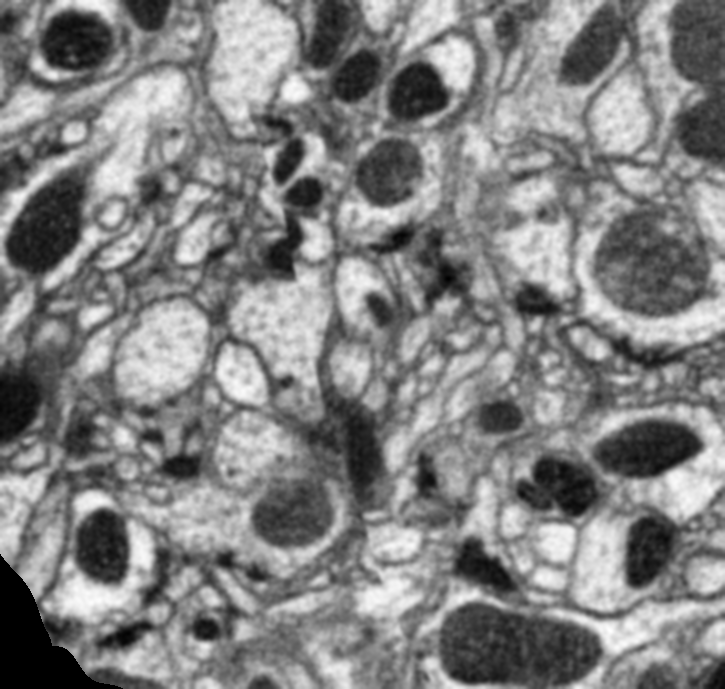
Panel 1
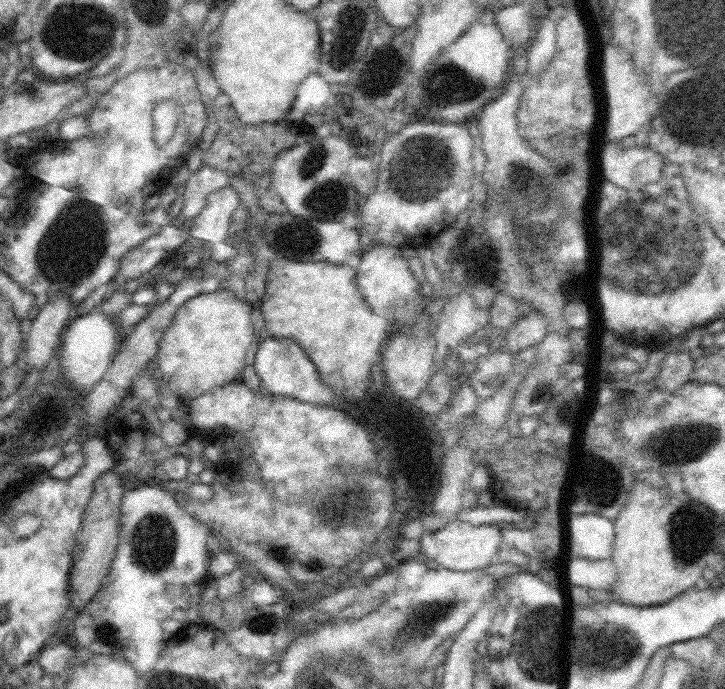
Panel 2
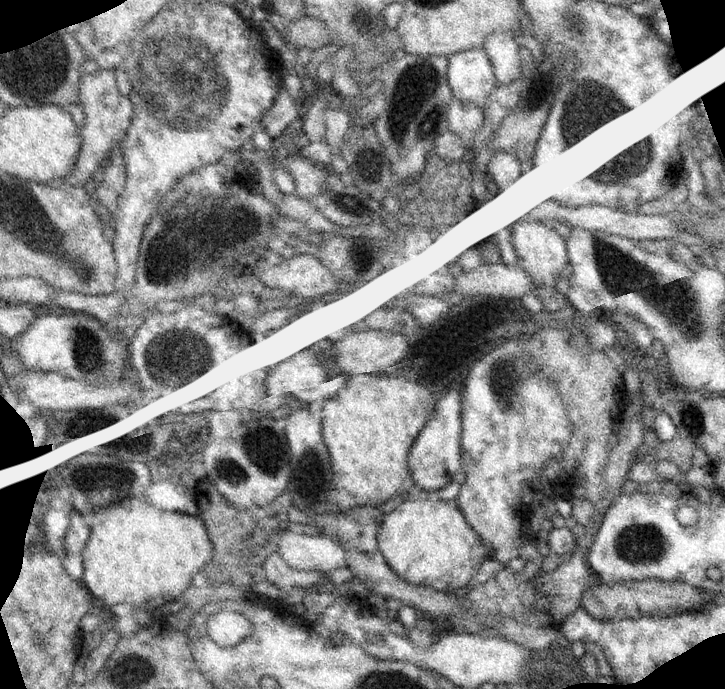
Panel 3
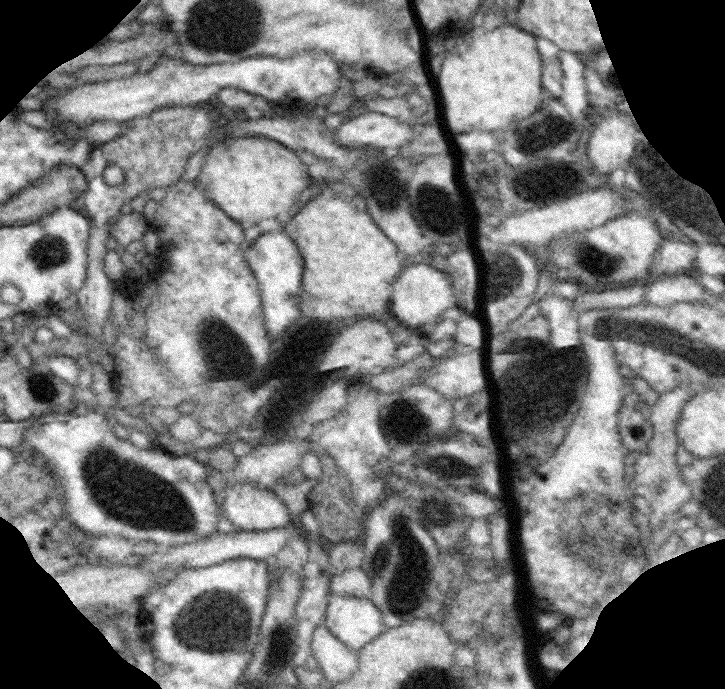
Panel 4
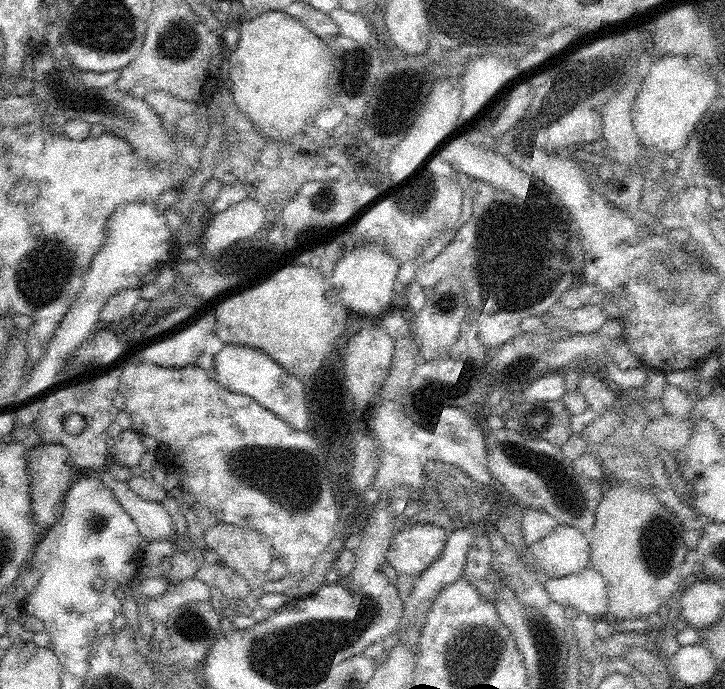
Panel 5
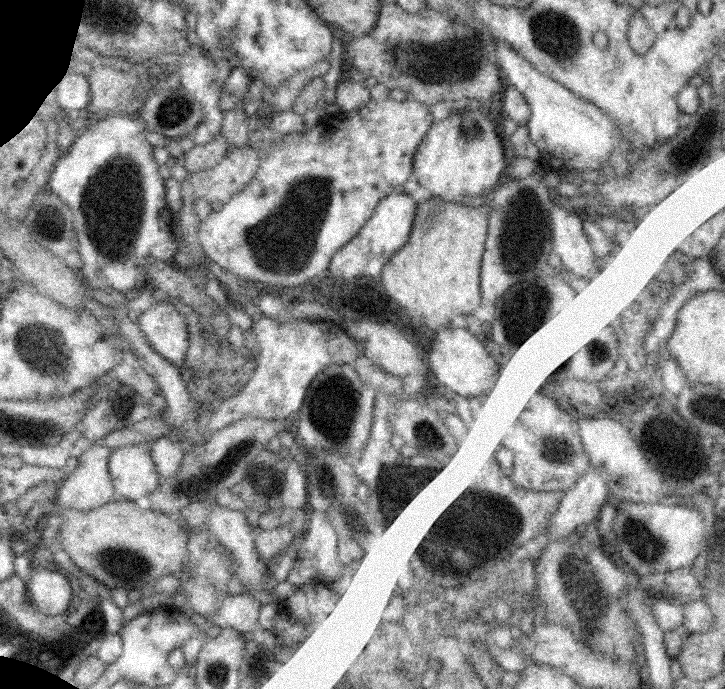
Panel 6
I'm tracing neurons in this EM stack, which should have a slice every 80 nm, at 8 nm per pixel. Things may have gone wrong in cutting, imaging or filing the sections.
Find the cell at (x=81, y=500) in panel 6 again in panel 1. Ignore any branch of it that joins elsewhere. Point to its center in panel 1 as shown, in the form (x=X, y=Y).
(x=552, y=579)

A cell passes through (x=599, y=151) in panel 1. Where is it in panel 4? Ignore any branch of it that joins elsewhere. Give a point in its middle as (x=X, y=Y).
(x=712, y=423)

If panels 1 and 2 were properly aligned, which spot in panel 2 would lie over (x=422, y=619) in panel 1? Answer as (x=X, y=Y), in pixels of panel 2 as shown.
(x=493, y=623)

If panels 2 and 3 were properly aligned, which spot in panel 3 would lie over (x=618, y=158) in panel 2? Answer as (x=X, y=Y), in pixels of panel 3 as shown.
(x=100, y=124)

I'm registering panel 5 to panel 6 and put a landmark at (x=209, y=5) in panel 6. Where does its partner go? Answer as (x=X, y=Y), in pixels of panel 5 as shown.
(x=80, y=616)

